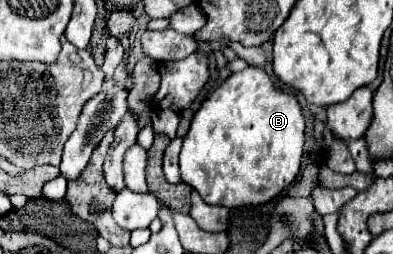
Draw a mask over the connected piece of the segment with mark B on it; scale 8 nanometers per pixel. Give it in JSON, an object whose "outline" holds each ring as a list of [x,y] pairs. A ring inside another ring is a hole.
{"outline":[[[258,66],[230,74],[194,114],[182,142],[180,172],[204,202],[226,208],[258,206],[294,182],[304,152],[304,116],[298,98],[280,90]]]}

